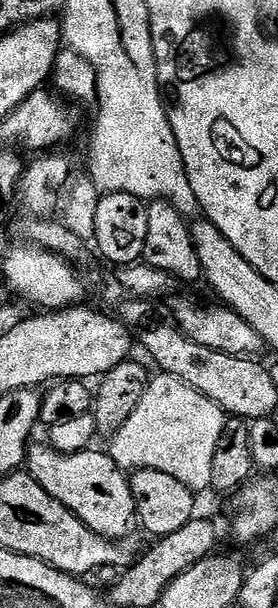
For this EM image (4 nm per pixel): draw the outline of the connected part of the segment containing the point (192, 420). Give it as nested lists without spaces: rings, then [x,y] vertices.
[[[153,376],[141,401],[124,426],[111,438],[110,456],[125,471],[153,469],[174,475],[193,491],[212,489],[214,447],[224,430],[226,414],[194,387],[176,377]]]

